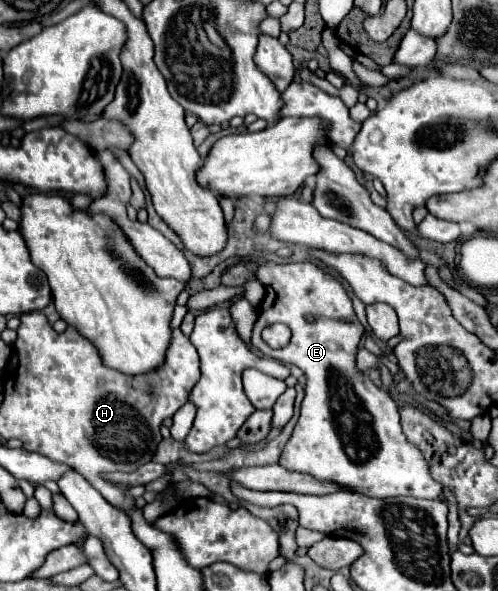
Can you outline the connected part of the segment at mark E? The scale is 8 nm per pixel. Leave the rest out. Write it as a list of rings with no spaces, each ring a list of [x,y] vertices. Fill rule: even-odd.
[[[297,262],[297,264],[261,264],[257,268],[257,280],[265,286],[265,298],[259,306],[259,318],[253,326],[253,346],[259,348],[265,356],[275,358],[285,364],[299,366],[307,376],[305,398],[301,404],[301,416],[289,442],[283,448],[279,464],[289,472],[305,472],[313,474],[313,478],[321,478],[321,482],[337,482],[343,490],[365,494],[373,498],[389,498],[389,496],[415,496],[415,498],[437,498],[443,490],[439,482],[429,474],[429,464],[425,462],[421,450],[409,442],[401,428],[401,416],[397,402],[391,398],[387,390],[377,388],[365,374],[355,368],[357,344],[363,334],[363,326],[357,322],[351,298],[345,286],[331,274],[323,272],[313,262]],[[281,322],[291,330],[291,340],[283,348],[271,348],[263,342],[263,328]],[[353,412],[353,420],[349,422],[343,414],[337,420],[337,414]]]

